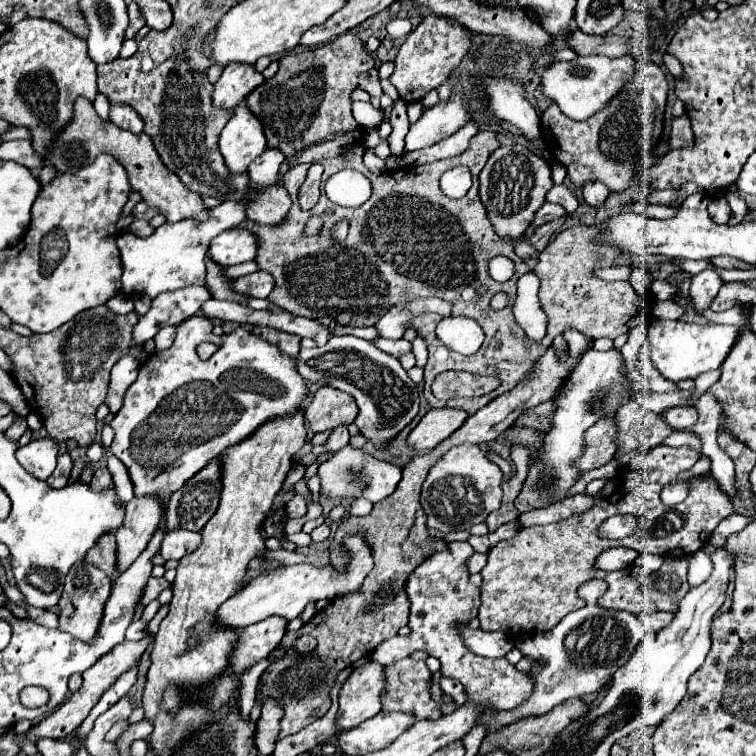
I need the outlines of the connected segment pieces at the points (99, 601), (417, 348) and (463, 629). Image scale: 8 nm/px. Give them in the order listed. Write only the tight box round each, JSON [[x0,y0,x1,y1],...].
[[59,561,111,641],[413,337,427,367],[455,625,513,659]]

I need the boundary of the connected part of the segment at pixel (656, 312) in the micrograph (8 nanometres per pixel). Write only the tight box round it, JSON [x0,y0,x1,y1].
[651,299,683,319]

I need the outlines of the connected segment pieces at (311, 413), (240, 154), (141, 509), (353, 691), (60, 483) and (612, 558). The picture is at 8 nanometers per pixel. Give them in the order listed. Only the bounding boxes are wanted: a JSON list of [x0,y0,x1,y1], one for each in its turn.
[[305,385,357,433],[219,103,267,175],[117,497,165,573],[339,661,387,731],[47,453,73,489],[597,549,637,571]]

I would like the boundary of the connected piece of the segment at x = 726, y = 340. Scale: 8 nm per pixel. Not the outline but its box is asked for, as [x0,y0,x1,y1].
[647,319,739,383]

